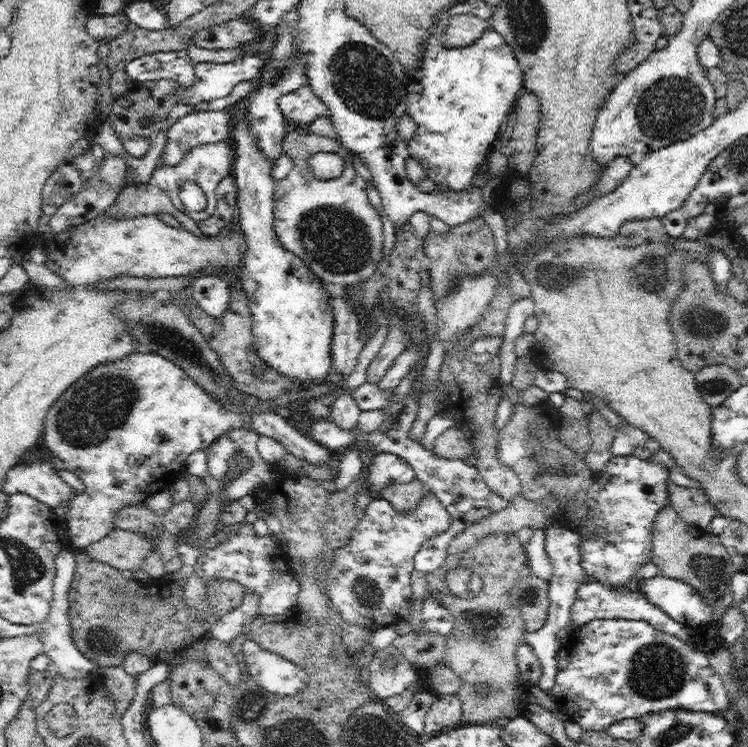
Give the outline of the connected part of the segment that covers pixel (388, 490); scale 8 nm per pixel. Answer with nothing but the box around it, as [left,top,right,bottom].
[379,477,428,512]

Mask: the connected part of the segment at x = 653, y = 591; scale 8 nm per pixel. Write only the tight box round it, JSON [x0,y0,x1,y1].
[635,574,714,628]

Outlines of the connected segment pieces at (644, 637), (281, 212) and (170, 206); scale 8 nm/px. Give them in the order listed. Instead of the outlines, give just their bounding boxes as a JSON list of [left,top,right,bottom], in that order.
[[550,618,732,731],[273,125,383,288],[104,182,206,238]]

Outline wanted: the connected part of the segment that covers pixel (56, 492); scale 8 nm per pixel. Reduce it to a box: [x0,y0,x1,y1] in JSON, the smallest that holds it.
[2,458,77,510]

